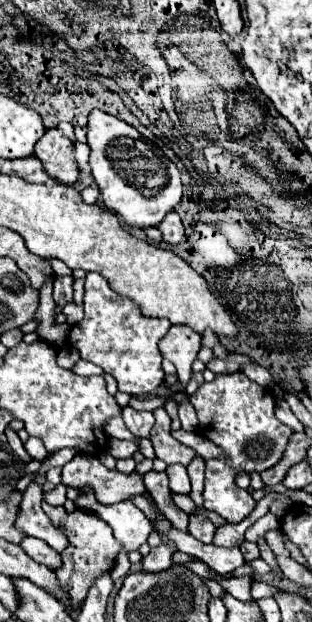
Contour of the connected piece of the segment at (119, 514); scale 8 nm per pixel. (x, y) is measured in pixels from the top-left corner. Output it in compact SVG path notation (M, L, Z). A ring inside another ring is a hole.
M83 488L81 496L75 500L75 504L79 510L87 510L87 512L97 514L113 528L113 534L115 534L117 542L121 544L121 550L117 554L111 578L115 582L125 578L129 552L139 550L139 546L147 542L149 534L153 532L153 522L137 506L133 506L129 500L123 500L123 502L117 502L111 506L99 504L95 500L95 494L91 488Z

